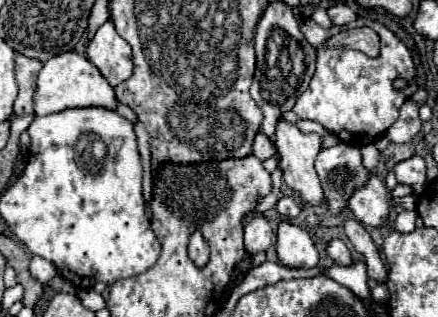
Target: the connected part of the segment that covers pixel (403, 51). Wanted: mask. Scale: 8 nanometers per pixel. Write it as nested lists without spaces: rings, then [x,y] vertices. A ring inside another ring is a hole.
[[[358,17],[350,27],[362,27],[362,25],[374,27],[374,31],[380,35],[380,57],[376,59],[370,59],[364,53],[352,49],[322,47],[322,43],[330,35],[336,35],[348,27],[324,29],[316,25],[312,19],[306,19],[302,23],[300,31],[304,33],[306,41],[316,49],[320,47],[320,55],[316,59],[316,73],[310,81],[310,87],[298,97],[296,105],[290,111],[286,111],[286,115],[280,115],[280,121],[282,119],[286,119],[288,123],[296,123],[300,119],[318,121],[326,131],[336,135],[340,141],[350,143],[354,147],[362,147],[382,137],[386,133],[386,127],[390,127],[390,123],[398,119],[398,111],[402,103],[406,103],[406,99],[410,99],[418,89],[412,53],[392,31],[388,31],[384,25],[370,23],[366,17]],[[392,77],[404,77],[408,79],[410,85],[404,91],[394,91]]]

